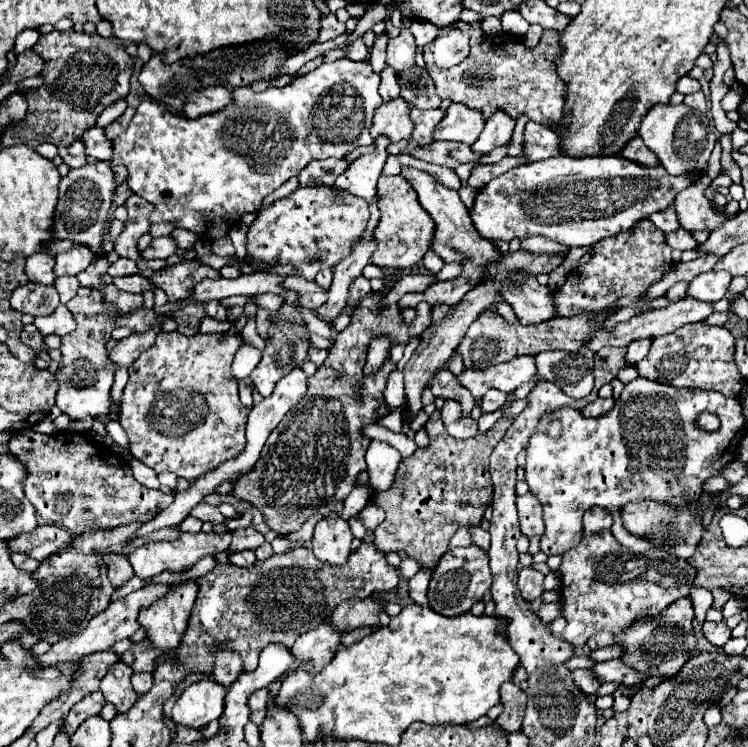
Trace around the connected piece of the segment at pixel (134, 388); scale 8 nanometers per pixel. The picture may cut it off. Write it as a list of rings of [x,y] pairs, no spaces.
[[[162,331],[156,337],[156,343],[130,365],[130,379],[122,395],[120,425],[130,439],[132,457],[140,459],[156,473],[172,471],[178,477],[192,481],[244,451],[246,417],[250,409],[240,403],[238,381],[230,373],[234,353],[242,341],[240,333],[230,337],[224,337],[222,333],[186,337],[178,331]]]

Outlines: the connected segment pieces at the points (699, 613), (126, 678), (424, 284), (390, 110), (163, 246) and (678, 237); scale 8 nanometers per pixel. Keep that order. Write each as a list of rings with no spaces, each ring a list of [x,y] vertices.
[[[690,589],[690,601],[692,601],[692,605],[694,605],[696,619],[698,619],[698,621],[704,621],[706,611],[708,611],[713,604],[712,593],[706,591],[706,589]]]
[[[118,661],[100,683],[100,691],[106,701],[114,703],[118,713],[126,713],[136,703],[136,691],[132,689],[132,669]]]
[[[410,273],[410,275],[404,275],[404,279],[384,297],[386,301],[386,305],[390,305],[390,303],[394,303],[394,301],[400,301],[400,297],[404,295],[404,293],[408,293],[408,291],[424,291],[424,289],[428,289],[432,283],[436,283],[438,281],[438,277],[434,275],[434,273],[424,273],[424,275],[420,275],[420,273]]]
[[[398,97],[398,99],[390,99],[382,103],[380,109],[376,109],[370,133],[372,137],[388,135],[392,141],[400,141],[400,139],[410,139],[412,127],[414,125],[408,117],[406,101]]]
[[[166,235],[166,237],[156,237],[152,239],[150,247],[146,247],[140,255],[144,259],[168,259],[170,255],[176,253],[176,239],[172,235]]]
[[[678,229],[674,233],[668,233],[666,235],[666,243],[672,247],[672,249],[680,249],[680,251],[690,251],[690,249],[696,249],[698,243],[696,239],[692,237],[692,233],[684,231],[684,229]]]

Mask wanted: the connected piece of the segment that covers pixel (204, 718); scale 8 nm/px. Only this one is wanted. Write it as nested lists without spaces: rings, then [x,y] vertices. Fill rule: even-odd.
[[[202,679],[186,687],[172,709],[172,719],[188,727],[202,727],[212,719],[218,719],[224,711],[226,687],[216,685],[216,681]]]

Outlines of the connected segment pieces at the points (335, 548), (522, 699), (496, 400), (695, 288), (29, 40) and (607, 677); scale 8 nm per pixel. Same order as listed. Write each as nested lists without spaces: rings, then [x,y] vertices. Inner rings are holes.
[[[330,513],[314,527],[312,551],[322,563],[342,565],[350,555],[352,539],[350,523],[342,519],[340,513]]]
[[[512,681],[504,683],[500,689],[500,697],[502,697],[502,715],[496,719],[496,723],[506,731],[520,731],[522,719],[524,719],[524,709],[526,709],[526,693],[514,685]]]
[[[488,389],[488,393],[482,397],[482,413],[488,413],[488,411],[496,411],[498,407],[502,407],[506,401],[506,393],[500,393],[498,389]]]
[[[706,271],[694,277],[688,283],[688,295],[692,295],[698,301],[704,303],[716,303],[724,297],[730,285],[730,273],[728,271]]]
[[[27,29],[22,31],[15,40],[14,52],[16,55],[25,51],[27,48],[32,48],[40,37],[37,29]]]
[[[622,659],[596,663],[592,667],[592,671],[596,673],[596,681],[600,681],[600,685],[604,685],[604,683],[626,683],[626,685],[632,685],[632,683],[644,681],[644,677],[640,677],[630,667],[626,667],[622,663]]]

